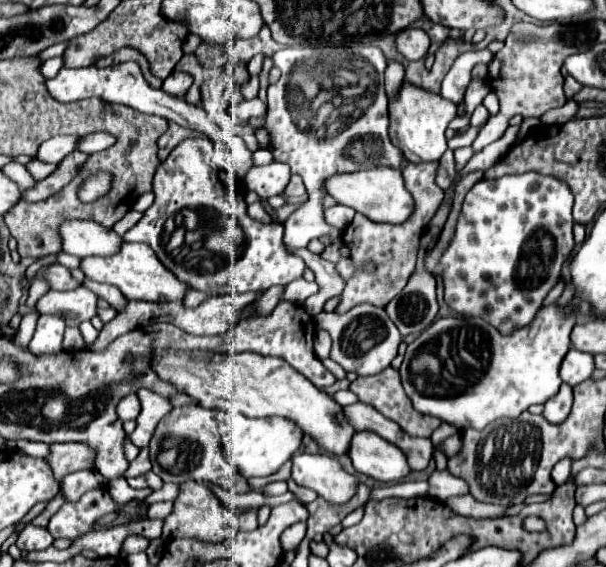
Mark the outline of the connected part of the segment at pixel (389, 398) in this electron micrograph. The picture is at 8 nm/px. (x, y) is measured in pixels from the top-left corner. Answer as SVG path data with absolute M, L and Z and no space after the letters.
M387 368L387 370L383 370L383 374L375 374L375 376L367 376L367 378L359 376L355 382L351 382L351 392L355 392L361 402L371 404L383 416L387 416L389 420L397 422L411 436L431 438L431 434L443 424L439 418L423 416L423 414L415 412L415 408L411 406L411 400L407 398L407 394L405 394L405 390L401 386L401 378L399 378L399 372L395 368Z

